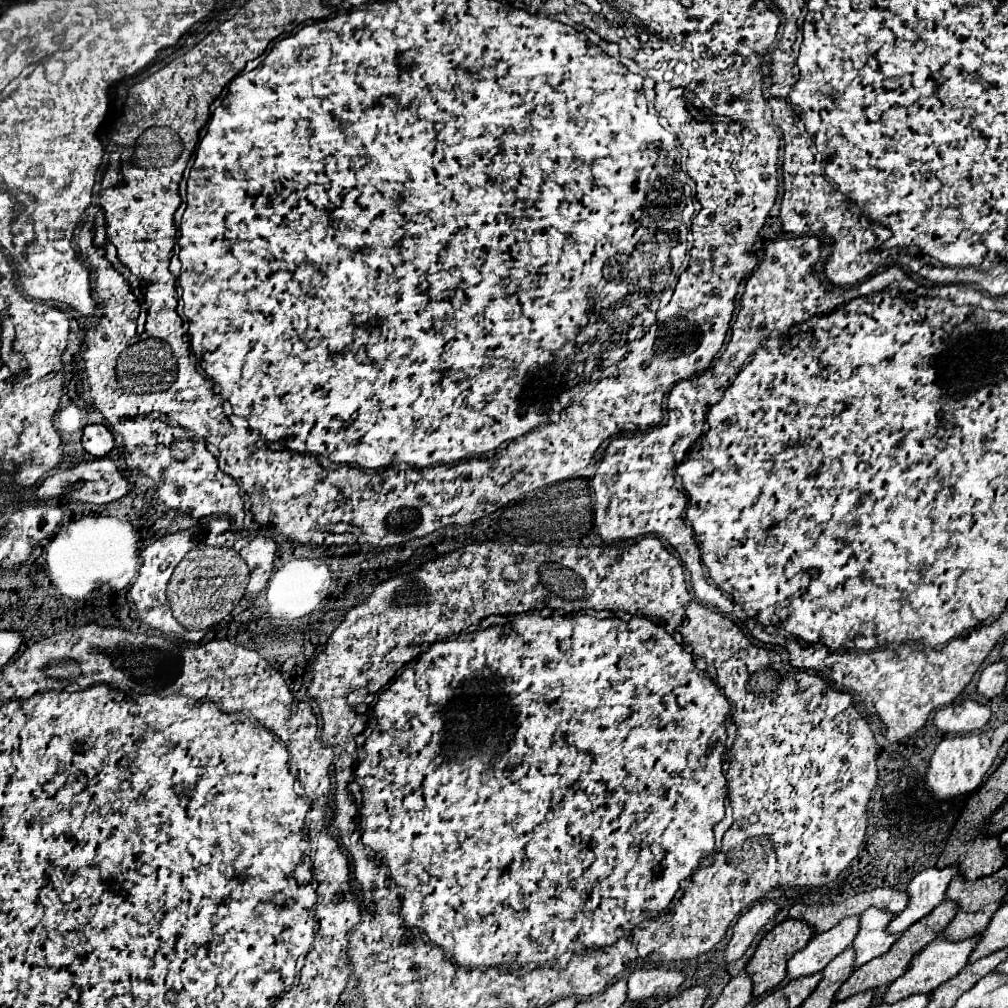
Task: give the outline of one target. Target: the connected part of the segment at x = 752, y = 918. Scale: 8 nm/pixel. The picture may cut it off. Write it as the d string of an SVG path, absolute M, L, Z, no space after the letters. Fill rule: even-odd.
M765 902L765 904L757 904L751 910L747 910L737 924L733 926L733 936L727 944L727 948L723 950L723 958L727 964L735 962L737 958L743 956L743 952L749 948L749 944L753 942L755 934L759 932L759 928L763 924L769 922L769 918L773 918L777 912L777 906L773 902Z

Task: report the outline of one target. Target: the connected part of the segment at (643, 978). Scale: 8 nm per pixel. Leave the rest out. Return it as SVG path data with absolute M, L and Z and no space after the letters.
M667 968L635 970L627 978L627 1000L641 1002L647 998L665 998L673 996L681 986L683 974Z

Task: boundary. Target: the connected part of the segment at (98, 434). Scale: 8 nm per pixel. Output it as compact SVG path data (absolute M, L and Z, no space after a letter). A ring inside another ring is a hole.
M91 424L83 430L83 448L91 456L107 456L113 448L113 434L103 424Z

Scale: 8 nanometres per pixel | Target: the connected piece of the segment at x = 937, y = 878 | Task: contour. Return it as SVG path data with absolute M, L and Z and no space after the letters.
M955 866L947 868L927 868L919 872L907 886L909 894L909 904L901 914L897 914L889 924L887 932L889 934L901 934L905 932L911 924L915 924L919 918L929 914L939 902L945 900L945 890L951 882L951 878L957 874Z

